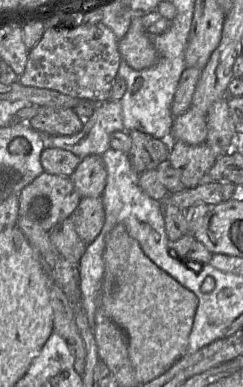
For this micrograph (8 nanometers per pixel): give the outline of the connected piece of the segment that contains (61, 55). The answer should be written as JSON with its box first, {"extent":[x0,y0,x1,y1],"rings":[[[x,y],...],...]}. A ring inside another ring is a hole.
{"extent":[18,22,121,102],"rings":[[[102,22],[65,28],[47,28],[38,44],[28,52],[25,70],[18,82],[24,86],[54,90],[71,97],[105,102],[110,99],[112,84],[119,70],[121,55],[118,44],[114,32]]]}

